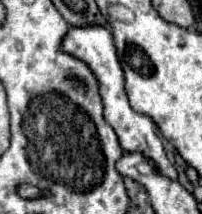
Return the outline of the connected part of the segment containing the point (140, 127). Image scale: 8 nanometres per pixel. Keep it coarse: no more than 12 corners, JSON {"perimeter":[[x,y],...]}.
{"perimeter":[[70,26],[60,50],[86,62],[124,152],[178,174],[154,122],[134,112],[110,30]]}

